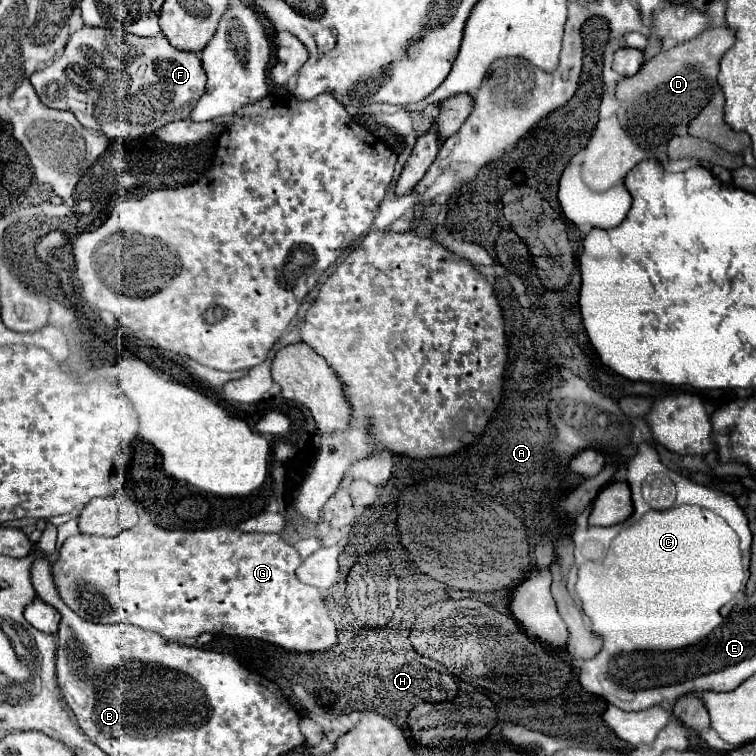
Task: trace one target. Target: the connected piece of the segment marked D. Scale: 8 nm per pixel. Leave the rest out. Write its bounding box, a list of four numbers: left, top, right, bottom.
[617,26,733,154]

